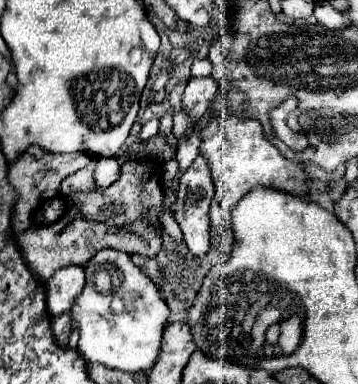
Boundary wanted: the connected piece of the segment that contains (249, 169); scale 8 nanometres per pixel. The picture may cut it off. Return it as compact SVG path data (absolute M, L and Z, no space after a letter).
M224 116L224 118L212 118L206 122L200 130L200 156L206 156L206 162L210 166L212 182L214 182L214 198L212 198L212 226L214 232L218 232L222 226L228 226L230 222L230 208L252 188L266 186L266 188L278 188L288 190L294 196L302 196L306 192L306 174L300 164L290 162L284 158L276 146L272 146L262 132L262 126L254 120L244 120L236 116Z

